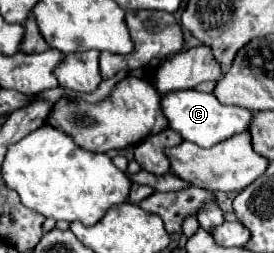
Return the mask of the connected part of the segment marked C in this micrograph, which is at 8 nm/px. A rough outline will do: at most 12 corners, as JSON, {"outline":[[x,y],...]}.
{"outline":[[199,90],[159,100],[171,130],[201,148],[245,132],[251,112]]}

